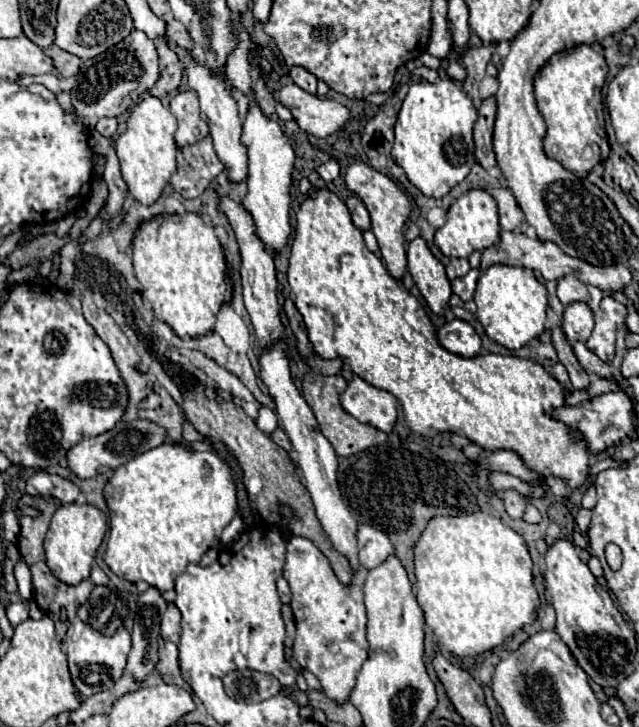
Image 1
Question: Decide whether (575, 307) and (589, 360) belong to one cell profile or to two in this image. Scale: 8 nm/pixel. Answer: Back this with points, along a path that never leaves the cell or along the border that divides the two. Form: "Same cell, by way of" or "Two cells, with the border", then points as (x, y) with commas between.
Two cells, with the border (571, 341), (579, 340), (580, 342), (586, 343)

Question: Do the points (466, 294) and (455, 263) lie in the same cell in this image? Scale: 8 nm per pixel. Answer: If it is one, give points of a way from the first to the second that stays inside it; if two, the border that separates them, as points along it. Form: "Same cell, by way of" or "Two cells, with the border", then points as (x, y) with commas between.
Two cells, with the border (451, 279), (456, 279), (465, 276), (471, 269)

